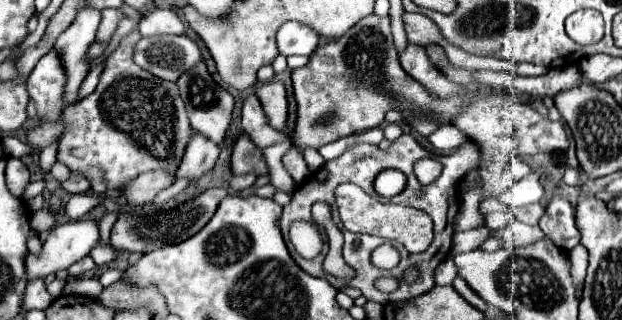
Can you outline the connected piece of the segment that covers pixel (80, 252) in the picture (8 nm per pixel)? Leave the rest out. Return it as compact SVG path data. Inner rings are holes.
M68 221L54 227L48 233L40 255L26 253L24 257L28 283L58 273L60 269L68 269L88 255L98 239L98 225L94 221Z

